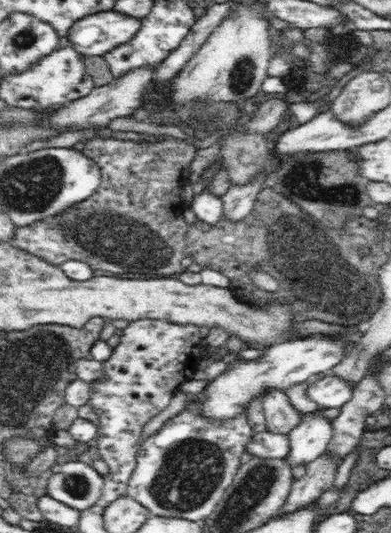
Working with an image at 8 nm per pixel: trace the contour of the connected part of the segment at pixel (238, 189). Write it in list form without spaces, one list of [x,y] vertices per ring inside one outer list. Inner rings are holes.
[[[262,172],[253,182],[246,185],[232,184],[230,189],[220,197],[224,208],[223,217],[229,222],[242,221],[253,209],[262,187],[268,185],[268,175]]]

